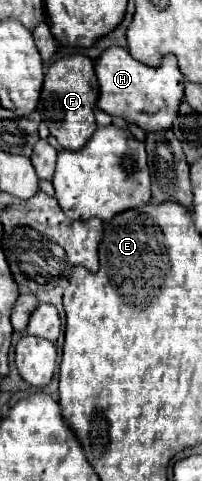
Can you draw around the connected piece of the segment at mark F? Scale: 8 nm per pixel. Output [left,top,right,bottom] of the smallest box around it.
[37,54,99,148]

